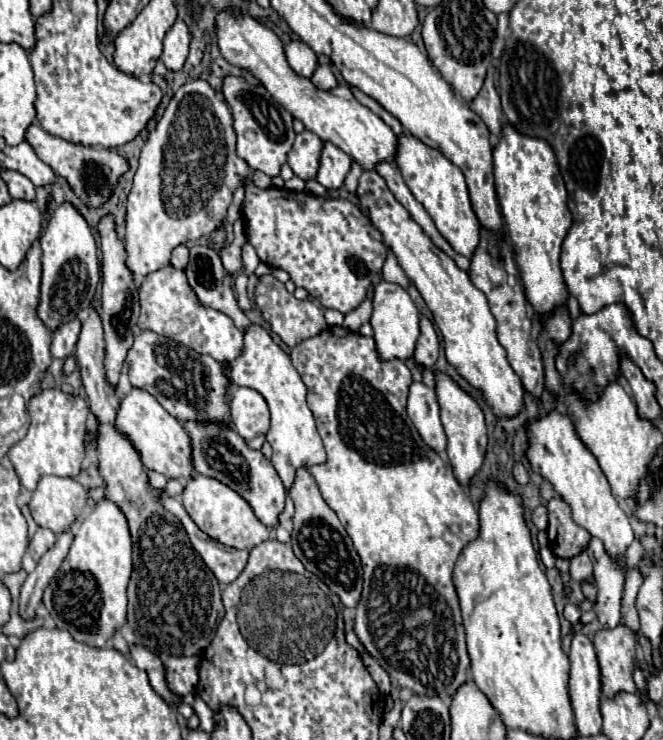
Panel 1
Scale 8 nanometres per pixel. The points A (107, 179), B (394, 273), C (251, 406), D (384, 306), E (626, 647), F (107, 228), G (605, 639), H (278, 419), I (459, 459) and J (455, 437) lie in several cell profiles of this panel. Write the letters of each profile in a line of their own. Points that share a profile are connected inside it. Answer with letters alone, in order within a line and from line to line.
A
B
C
D
E G
F
H
I J

